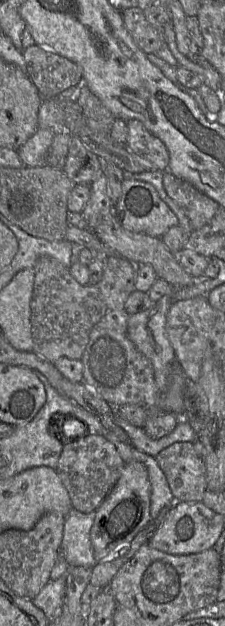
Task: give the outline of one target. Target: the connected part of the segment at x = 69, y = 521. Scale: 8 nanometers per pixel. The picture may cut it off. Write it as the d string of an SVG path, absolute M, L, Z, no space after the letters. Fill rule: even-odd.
M72 509L64 519L60 555L69 566L93 567L97 562L93 552L90 531L95 513Z

